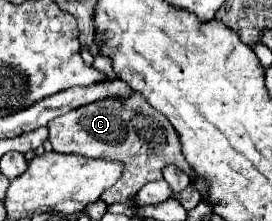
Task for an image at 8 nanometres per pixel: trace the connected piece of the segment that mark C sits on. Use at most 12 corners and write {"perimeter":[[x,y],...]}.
{"perimeter":[[142,94],[70,110],[48,124],[62,154],[120,160],[102,194],[126,202],[162,168],[208,186],[172,124]]}

